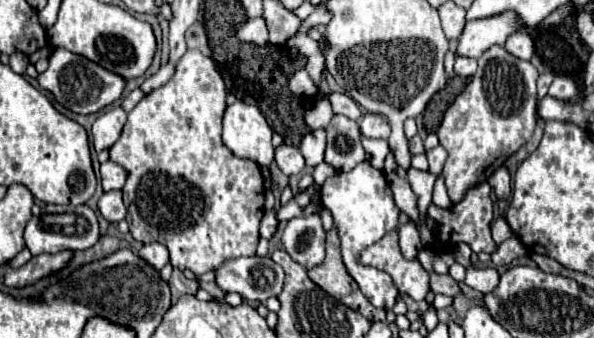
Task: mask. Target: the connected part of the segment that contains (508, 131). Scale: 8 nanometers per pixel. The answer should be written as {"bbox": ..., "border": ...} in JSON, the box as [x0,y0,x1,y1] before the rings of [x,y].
{"bbox":[436,47,538,203],"border":[[[490,47],[478,59],[478,71],[466,89],[446,109],[436,131],[440,145],[448,151],[442,177],[452,203],[460,201],[466,189],[486,181],[502,163],[532,137],[536,127],[536,79],[538,71],[530,61],[510,55],[504,47]]]}

